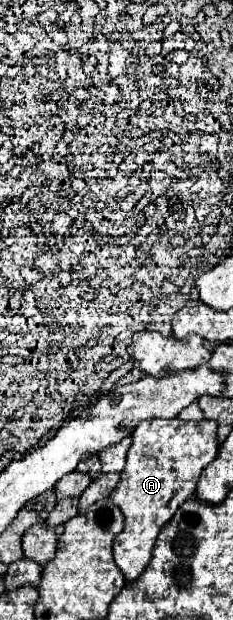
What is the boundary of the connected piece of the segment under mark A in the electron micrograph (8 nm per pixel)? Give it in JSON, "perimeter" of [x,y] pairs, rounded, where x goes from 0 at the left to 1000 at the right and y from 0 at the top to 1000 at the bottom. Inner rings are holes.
{"perimeter":[[[631,676],[571,695],[571,715],[545,727],[545,750],[519,776],[476,795],[476,808],[536,834],[528,856],[485,873],[485,898],[545,940],[579,934],[639,911],[674,863],[751,831],[751,824],[837,795],[863,760],[931,737],[931,685],[923,679],[785,679],[751,676]]]}

